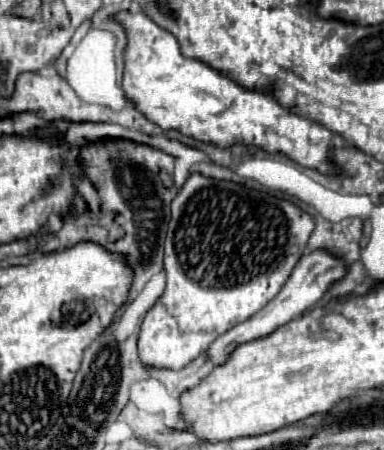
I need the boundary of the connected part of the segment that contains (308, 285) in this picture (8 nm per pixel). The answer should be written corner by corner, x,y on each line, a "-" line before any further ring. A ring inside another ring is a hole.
314,250
314,252
308,252
306,256
300,258
300,262
296,264
296,268
292,270
290,278
286,280
286,284
282,286
282,290
276,294
276,298
272,302
268,302
268,306
264,306
260,312
256,312
252,318
248,318
246,322
234,326
232,330
228,330
226,334
222,334
220,338
216,338
212,342
212,346
208,348
208,358
212,364
220,364
224,362
224,358
228,358
228,354
244,344
244,342
250,342
250,340
256,340
256,338
264,338
268,334
272,334
272,330
276,330
278,326
290,322
292,318
296,316
302,316
306,310
310,310
322,296
324,292
336,282
340,280
342,276
346,274
346,264
344,260
340,258
334,258
330,252
326,250

